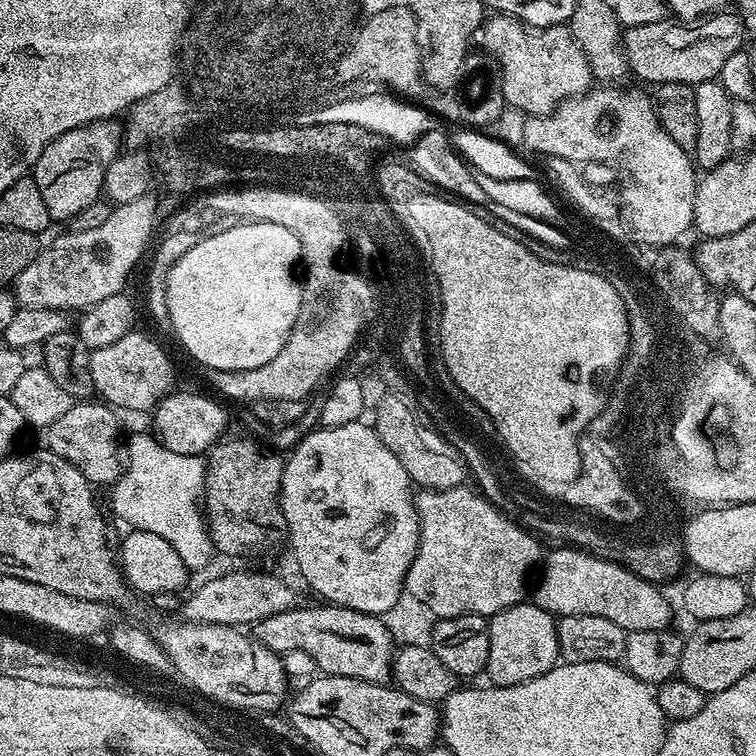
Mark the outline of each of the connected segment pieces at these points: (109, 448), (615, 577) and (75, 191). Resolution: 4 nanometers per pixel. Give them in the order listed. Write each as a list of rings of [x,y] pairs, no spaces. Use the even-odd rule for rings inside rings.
[[[73,402],[70,410],[66,410],[66,414],[62,414],[62,418],[50,422],[50,426],[43,429],[42,436],[48,443],[45,444],[47,451],[58,454],[58,458],[66,458],[66,462],[78,466],[78,470],[82,470],[82,474],[88,479],[89,484],[111,486],[115,484],[122,471],[122,436],[120,440],[120,420],[116,417],[119,415],[103,402],[92,403]]]
[[[553,547],[550,552],[552,553],[549,556],[547,553],[543,557],[544,573],[536,584],[536,596],[534,596],[535,604],[542,610],[551,612],[557,617],[570,614],[595,614],[598,618],[610,618],[610,622],[622,626],[625,633],[634,630],[658,630],[669,627],[673,623],[672,604],[660,593],[663,591],[657,585],[638,578],[638,574],[634,574],[623,564],[617,564],[611,558],[603,560],[600,556],[591,556],[594,555],[591,551],[576,547]]]
[[[115,119],[96,120],[93,124],[54,138],[54,142],[42,150],[30,175],[38,182],[38,191],[42,193],[42,202],[46,202],[49,221],[70,222],[78,210],[86,210],[86,206],[101,199],[106,170],[122,148],[122,128],[116,123]]]

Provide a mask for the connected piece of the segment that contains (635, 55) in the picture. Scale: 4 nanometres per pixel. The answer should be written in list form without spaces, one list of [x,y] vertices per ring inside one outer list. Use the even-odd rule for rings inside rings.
[[[721,10],[697,19],[691,26],[672,18],[659,20],[650,26],[634,26],[623,33],[622,43],[628,71],[633,77],[636,75],[651,86],[670,82],[695,86],[719,77],[726,58],[745,47],[746,33],[744,23],[735,11]]]

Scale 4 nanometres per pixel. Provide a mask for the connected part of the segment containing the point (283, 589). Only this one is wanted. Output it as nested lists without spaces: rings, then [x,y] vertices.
[[[228,572],[206,581],[189,600],[187,597],[182,604],[182,616],[194,624],[254,626],[262,618],[270,618],[270,614],[290,610],[297,604],[295,590],[276,576],[266,572]]]

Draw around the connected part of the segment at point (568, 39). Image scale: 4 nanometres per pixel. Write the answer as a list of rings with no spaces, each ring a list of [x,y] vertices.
[[[492,14],[476,29],[474,40],[497,60],[500,94],[509,109],[517,108],[528,116],[544,116],[564,100],[583,97],[593,87],[592,65],[565,25],[531,28],[512,16]]]

